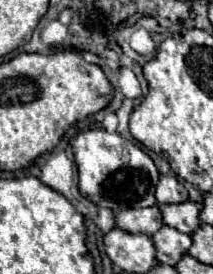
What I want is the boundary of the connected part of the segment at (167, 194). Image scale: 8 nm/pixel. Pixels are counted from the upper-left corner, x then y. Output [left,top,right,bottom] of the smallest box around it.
[155,176,189,204]

